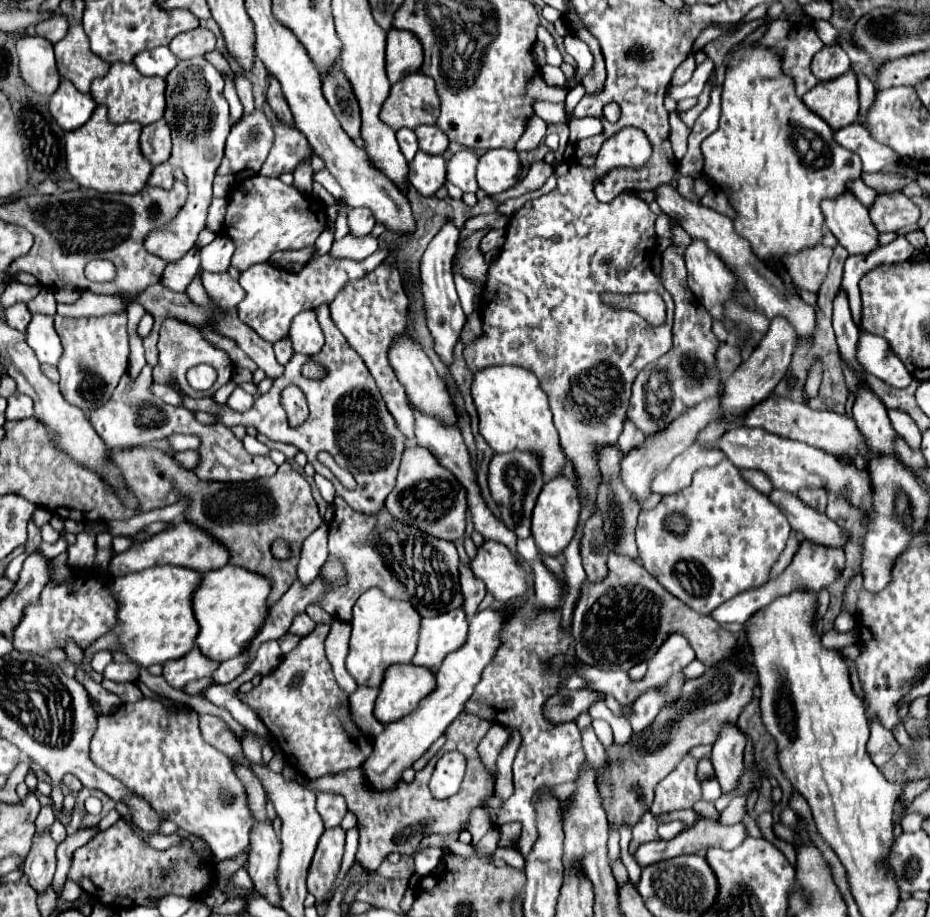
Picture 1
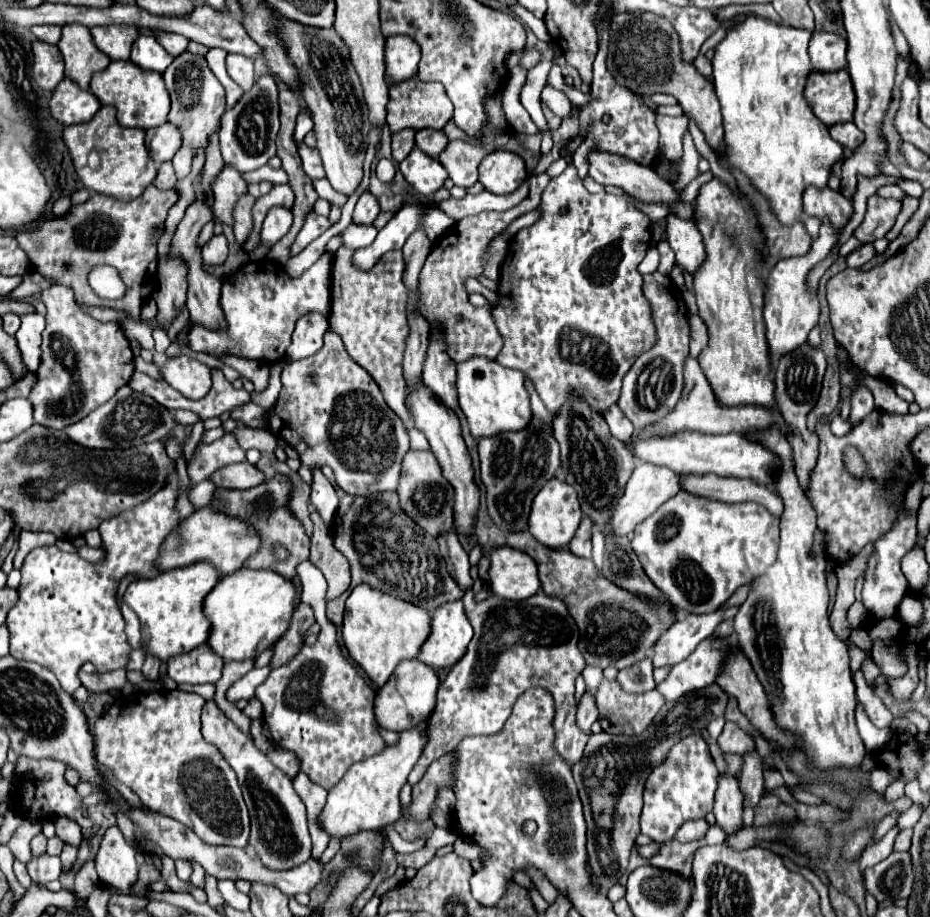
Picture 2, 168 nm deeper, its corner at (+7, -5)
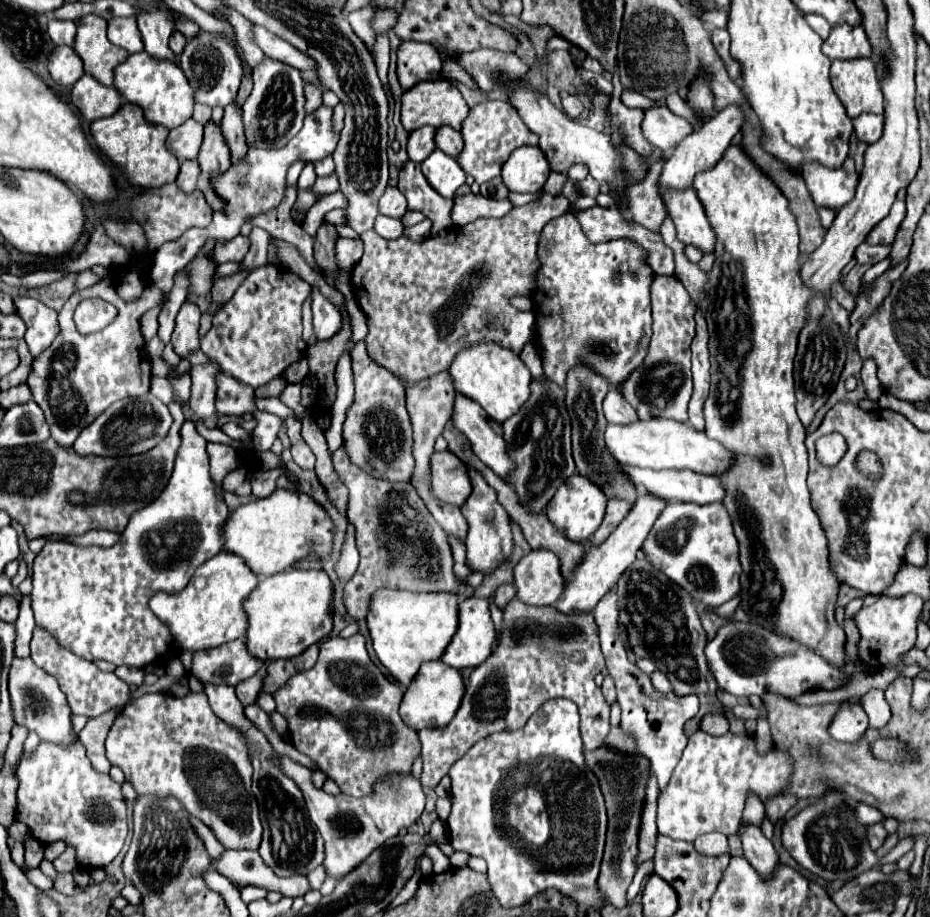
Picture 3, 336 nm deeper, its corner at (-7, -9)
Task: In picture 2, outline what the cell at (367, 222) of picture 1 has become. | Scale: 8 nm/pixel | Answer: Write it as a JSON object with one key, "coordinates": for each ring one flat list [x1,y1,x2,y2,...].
{"coordinates":[[364,191,354,209,354,223,372,223,380,213,380,201,370,191]]}

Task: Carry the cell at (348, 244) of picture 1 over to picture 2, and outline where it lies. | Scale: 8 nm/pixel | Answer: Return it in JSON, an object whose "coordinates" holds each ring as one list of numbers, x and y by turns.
{"coordinates":[[348,225,346,231,342,231,342,239,344,239,344,245,350,247,350,249,362,249,362,247,368,247,374,239,376,239,376,233,378,229,374,225]]}

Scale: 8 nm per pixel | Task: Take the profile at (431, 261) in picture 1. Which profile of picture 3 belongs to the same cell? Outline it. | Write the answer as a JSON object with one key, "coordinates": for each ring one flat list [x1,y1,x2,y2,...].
{"coordinates":[[456,393,452,415,454,427,470,441,474,455,488,465,502,479,512,471,514,463,506,455,506,445,502,439,502,425,488,419,482,407,466,395]]}

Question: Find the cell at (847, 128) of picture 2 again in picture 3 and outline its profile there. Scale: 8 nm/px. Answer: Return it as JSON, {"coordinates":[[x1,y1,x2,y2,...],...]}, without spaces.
{"coordinates":[[860,115,852,123,856,137,864,143,874,143,882,137,882,125,884,125,882,115]]}

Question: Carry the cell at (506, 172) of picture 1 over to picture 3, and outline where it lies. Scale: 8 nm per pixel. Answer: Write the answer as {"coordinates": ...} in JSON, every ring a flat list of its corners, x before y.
{"coordinates":[[518,147,502,167,504,185,512,193,538,193,550,173,550,165,540,147]]}

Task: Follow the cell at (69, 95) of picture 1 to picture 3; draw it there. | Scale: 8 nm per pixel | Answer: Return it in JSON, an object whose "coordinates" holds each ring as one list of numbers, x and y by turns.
{"coordinates":[[84,75,74,83,70,99,86,121,110,117,122,105,122,97,114,87,104,87,90,75]]}

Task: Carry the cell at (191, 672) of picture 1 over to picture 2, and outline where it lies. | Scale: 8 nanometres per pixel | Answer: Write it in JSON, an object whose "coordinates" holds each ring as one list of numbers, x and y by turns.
{"coordinates":[[208,643,168,659,168,675,180,683,216,683,222,675,224,659,218,657]]}

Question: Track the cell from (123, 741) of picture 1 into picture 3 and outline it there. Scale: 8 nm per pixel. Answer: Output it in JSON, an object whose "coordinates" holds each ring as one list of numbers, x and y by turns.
{"coordinates":[[148,693,132,701,122,709,108,733,106,757,112,765,124,771,126,781,132,783,138,795,178,799,192,817,200,819,214,831,216,839,226,849,258,849,262,825,258,819,258,803,250,789,252,765,248,761,246,741,212,713,204,693,188,693,184,697,172,697,170,693]]}

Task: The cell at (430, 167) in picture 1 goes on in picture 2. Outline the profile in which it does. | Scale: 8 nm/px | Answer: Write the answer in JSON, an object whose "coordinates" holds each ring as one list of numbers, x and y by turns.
{"coordinates":[[414,147,412,153,400,163,400,171,412,189,424,197,430,197,434,191,438,191,448,177,448,171,442,167,442,163,422,153,418,147]]}

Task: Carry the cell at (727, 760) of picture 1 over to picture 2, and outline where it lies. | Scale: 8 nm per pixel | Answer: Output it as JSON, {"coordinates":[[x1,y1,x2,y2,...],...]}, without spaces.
{"coordinates":[[720,775,718,795,714,803,714,817,718,827,726,833,726,837,734,835,744,827,742,823,742,793,738,789,738,781,734,775]]}

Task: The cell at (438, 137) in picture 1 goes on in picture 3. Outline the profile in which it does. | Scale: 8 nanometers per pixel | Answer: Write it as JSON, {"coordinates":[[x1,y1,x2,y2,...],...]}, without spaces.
{"coordinates":[[444,125,440,129,436,129,436,147,440,151,444,151,450,157,458,157,462,151,462,133]]}

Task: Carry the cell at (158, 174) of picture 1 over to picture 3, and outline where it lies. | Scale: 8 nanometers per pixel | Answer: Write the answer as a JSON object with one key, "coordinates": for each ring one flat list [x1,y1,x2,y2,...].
{"coordinates":[[184,161,180,165,180,173,176,177,176,185,184,191,184,193,192,193,196,189,196,181,200,175,200,167,198,161]]}

